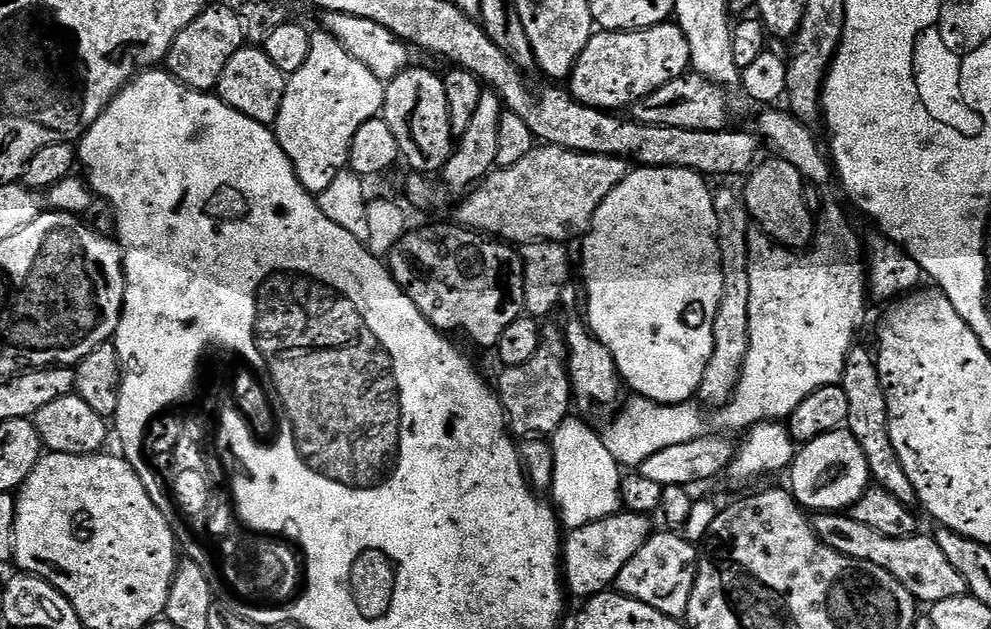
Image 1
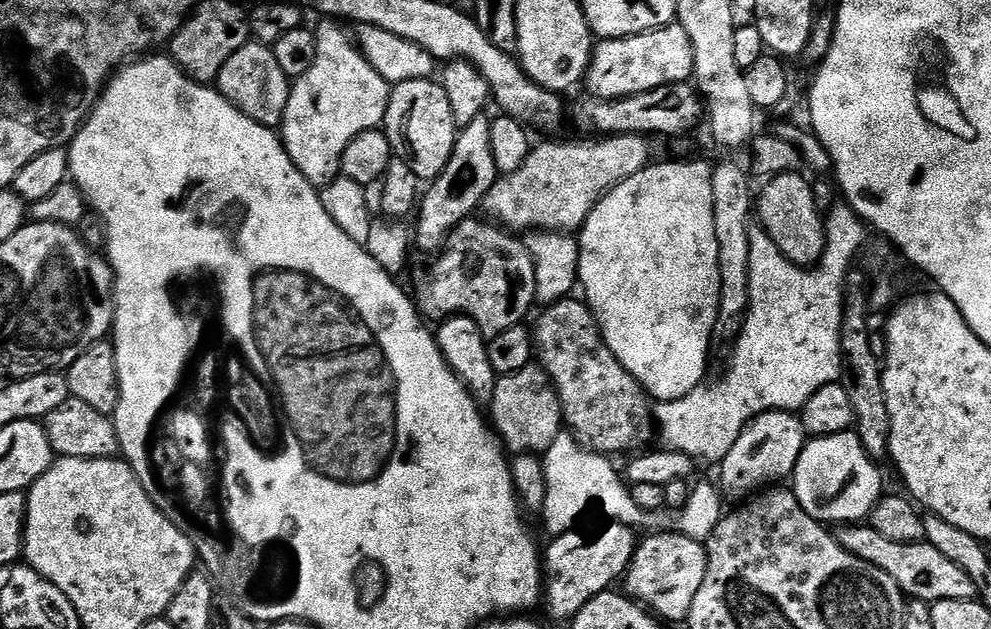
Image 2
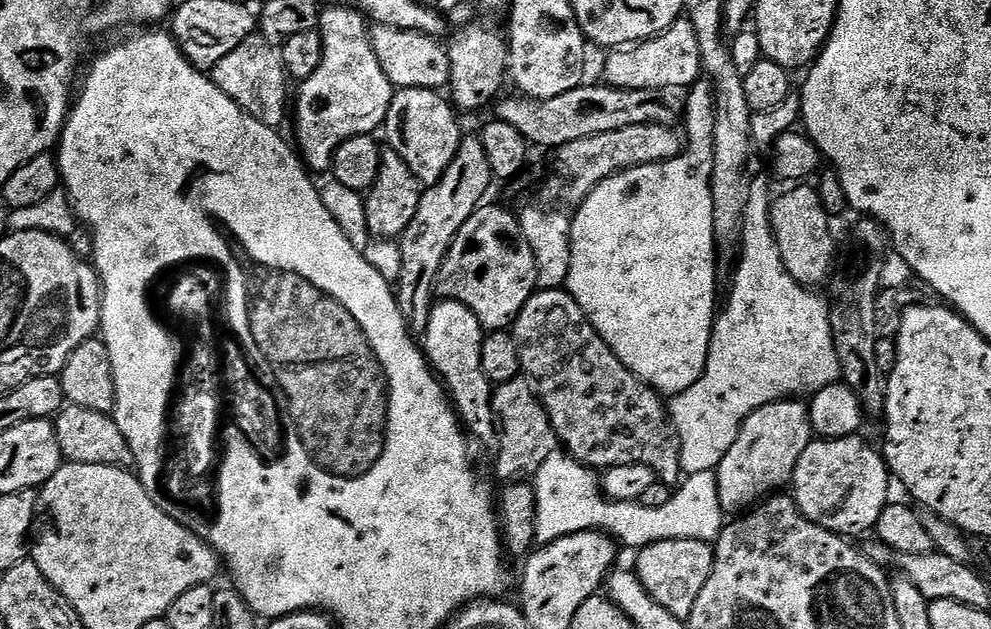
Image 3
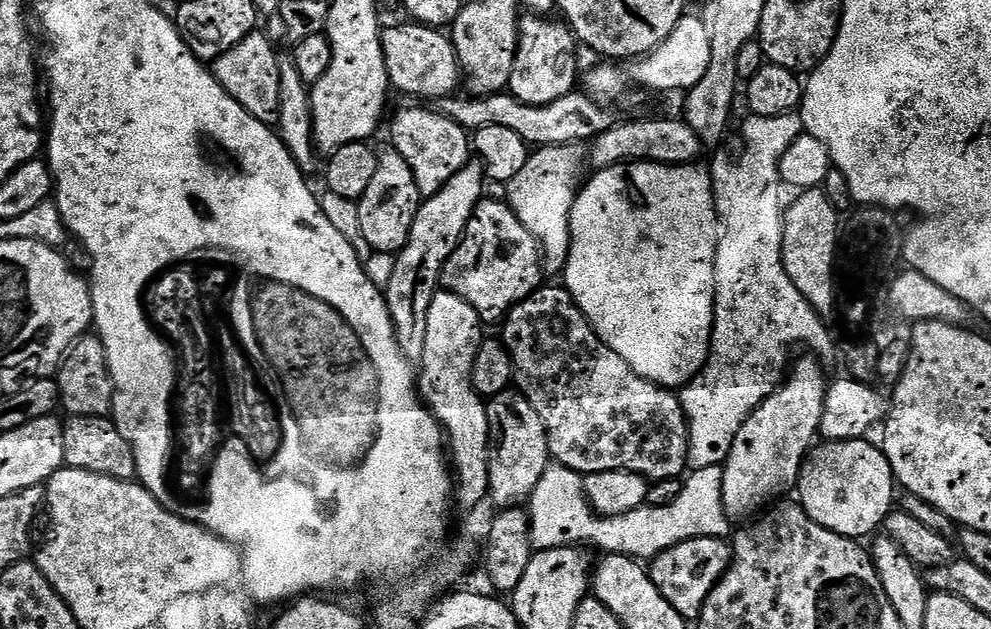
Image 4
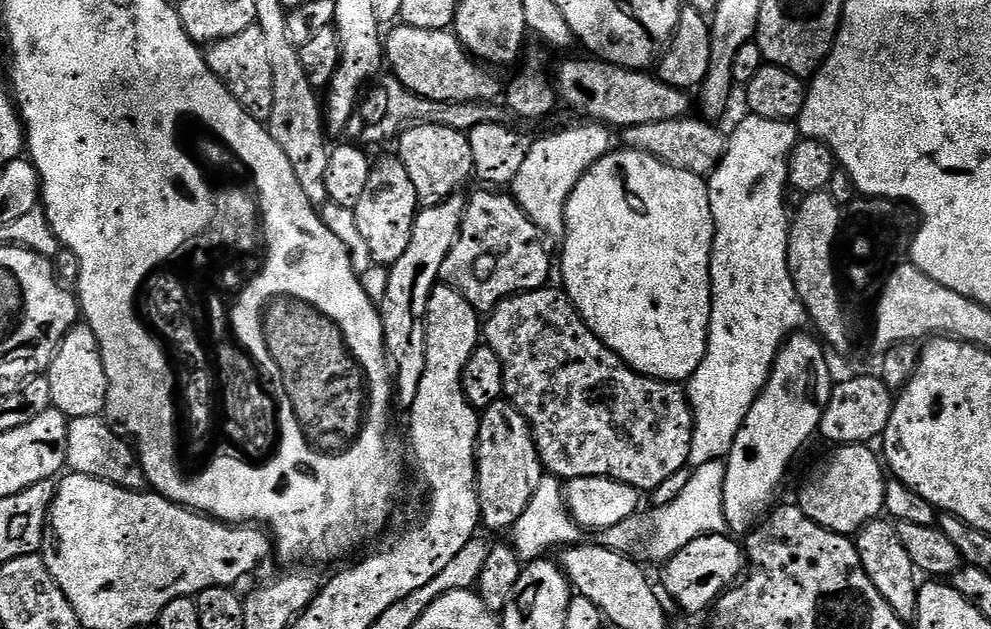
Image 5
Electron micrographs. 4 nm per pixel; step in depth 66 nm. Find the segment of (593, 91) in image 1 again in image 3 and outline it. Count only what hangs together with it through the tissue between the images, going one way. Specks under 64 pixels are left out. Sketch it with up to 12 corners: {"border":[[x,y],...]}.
{"border":[[694,26],[613,48],[611,88],[687,90],[701,79]]}

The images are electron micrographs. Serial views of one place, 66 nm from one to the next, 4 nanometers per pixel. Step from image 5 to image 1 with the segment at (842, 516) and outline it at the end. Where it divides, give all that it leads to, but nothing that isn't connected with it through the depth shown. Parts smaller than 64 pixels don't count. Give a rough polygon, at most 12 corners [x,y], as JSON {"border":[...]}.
{"border":[[847,428],[803,445],[789,489],[810,512],[845,511],[870,486]]}

